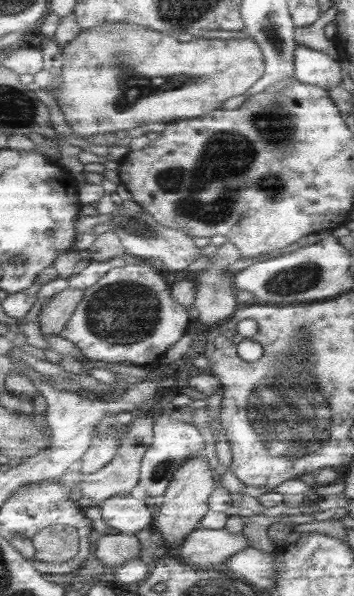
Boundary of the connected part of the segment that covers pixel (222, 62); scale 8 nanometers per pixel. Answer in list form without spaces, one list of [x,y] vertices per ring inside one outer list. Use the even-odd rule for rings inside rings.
[[[129,22],[85,30],[76,40],[63,46],[63,50],[63,88],[56,99],[73,133],[81,138],[104,133],[119,135],[134,127],[146,127],[152,123],[207,116],[220,109],[228,99],[250,91],[266,73],[265,53],[254,39],[195,38],[189,43],[182,43],[176,37]]]

